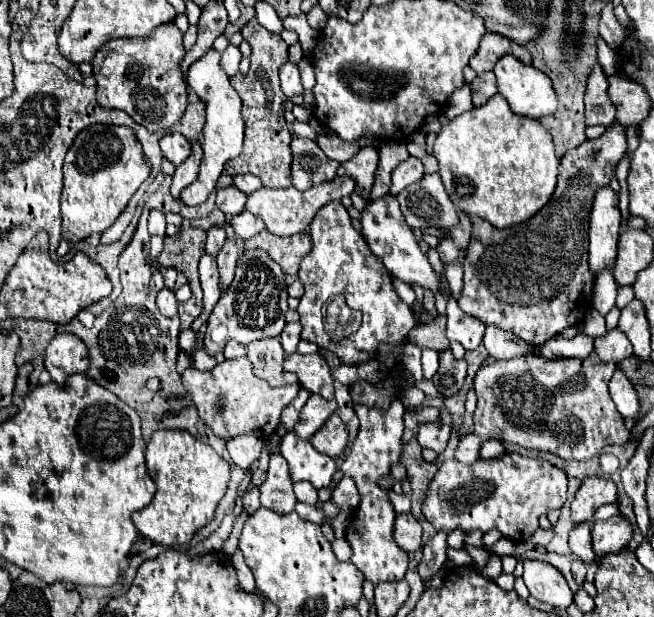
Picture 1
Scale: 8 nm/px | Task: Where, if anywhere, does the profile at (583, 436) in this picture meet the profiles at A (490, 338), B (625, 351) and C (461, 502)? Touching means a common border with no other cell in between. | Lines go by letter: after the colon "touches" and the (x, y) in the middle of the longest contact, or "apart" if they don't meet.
A: touches (510, 358)
B: touches (603, 360)
C: touches (464, 463)

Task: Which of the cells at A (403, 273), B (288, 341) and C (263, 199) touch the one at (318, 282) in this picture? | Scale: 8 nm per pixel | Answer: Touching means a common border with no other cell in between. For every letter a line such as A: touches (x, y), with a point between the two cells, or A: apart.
A: touches (374, 253)
B: touches (300, 331)
C: touches (318, 210)

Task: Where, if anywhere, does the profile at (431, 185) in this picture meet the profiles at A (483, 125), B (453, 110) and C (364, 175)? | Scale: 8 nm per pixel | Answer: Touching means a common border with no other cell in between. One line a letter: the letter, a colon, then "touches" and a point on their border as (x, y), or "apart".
A: touches (446, 192)
B: apart
C: apart

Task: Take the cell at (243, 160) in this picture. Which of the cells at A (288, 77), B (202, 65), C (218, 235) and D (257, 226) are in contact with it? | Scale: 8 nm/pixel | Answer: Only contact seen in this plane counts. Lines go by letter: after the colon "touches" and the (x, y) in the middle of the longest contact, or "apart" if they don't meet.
A: touches (279, 80)
B: touches (242, 118)
C: apart
D: apart

